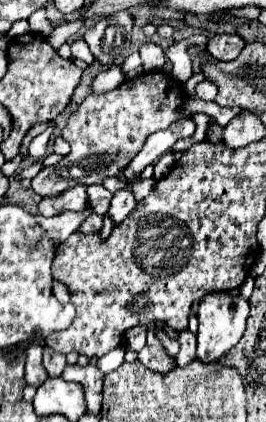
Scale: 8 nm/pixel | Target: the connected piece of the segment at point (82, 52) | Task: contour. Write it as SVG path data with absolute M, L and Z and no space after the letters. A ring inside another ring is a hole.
M83 39L71 43L71 55L73 55L73 59L81 59L81 61L85 61L87 65L91 65L91 63L95 61L95 57L91 55L91 51L89 51L89 47L87 47L87 43L85 43Z

